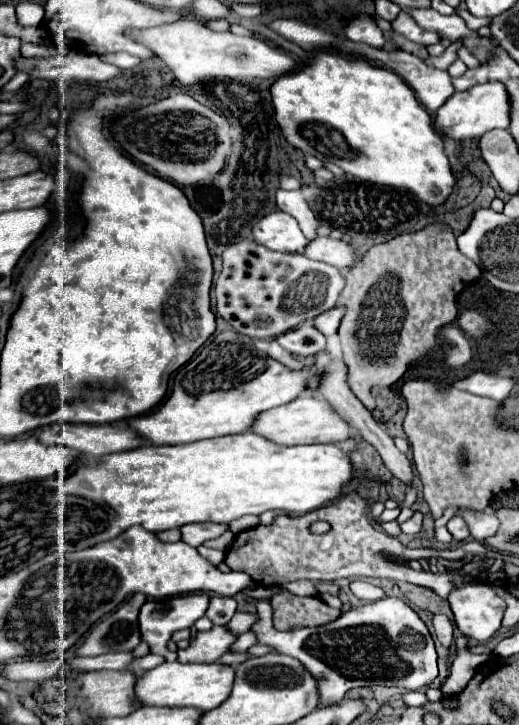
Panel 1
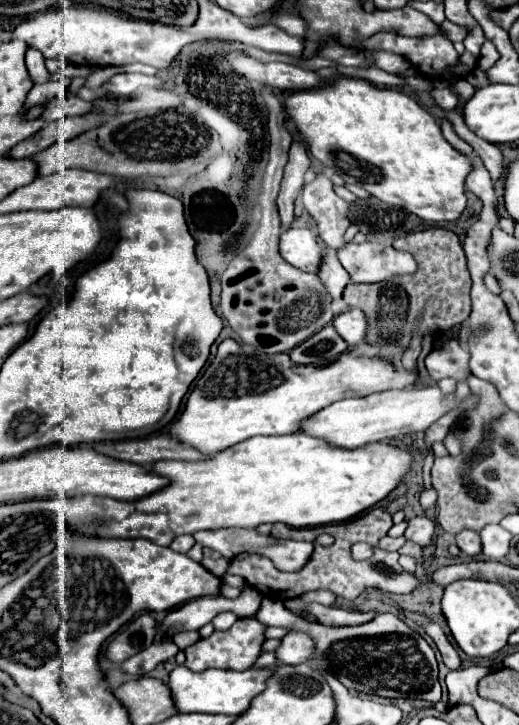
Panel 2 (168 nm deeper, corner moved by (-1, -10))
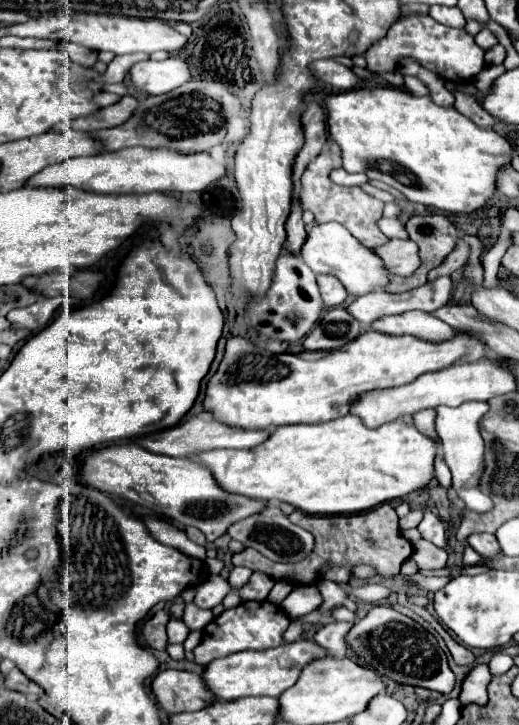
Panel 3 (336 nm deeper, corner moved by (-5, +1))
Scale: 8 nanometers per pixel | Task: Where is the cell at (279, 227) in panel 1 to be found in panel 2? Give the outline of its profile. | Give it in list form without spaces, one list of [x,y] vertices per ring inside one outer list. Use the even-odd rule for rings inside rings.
[[[292,227],[280,237],[280,253],[284,259],[308,273],[318,273],[324,247],[318,243],[316,235],[306,227]]]

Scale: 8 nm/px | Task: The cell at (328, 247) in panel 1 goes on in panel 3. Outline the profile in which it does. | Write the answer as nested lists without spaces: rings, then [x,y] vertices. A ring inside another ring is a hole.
[[[390,238],[388,244],[382,244],[380,248],[372,248],[376,256],[384,260],[384,266],[388,268],[390,274],[398,276],[410,276],[418,266],[418,248],[412,240],[400,240],[400,238]]]

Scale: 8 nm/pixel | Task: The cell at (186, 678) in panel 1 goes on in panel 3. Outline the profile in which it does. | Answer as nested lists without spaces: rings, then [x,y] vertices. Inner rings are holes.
[[[298,640],[292,644],[282,644],[278,648],[268,648],[262,652],[236,652],[232,656],[212,660],[200,674],[204,684],[208,684],[208,692],[216,696],[216,700],[238,700],[244,696],[272,696],[278,698],[286,688],[290,688],[302,670],[314,658],[324,658],[326,652],[312,640]]]

